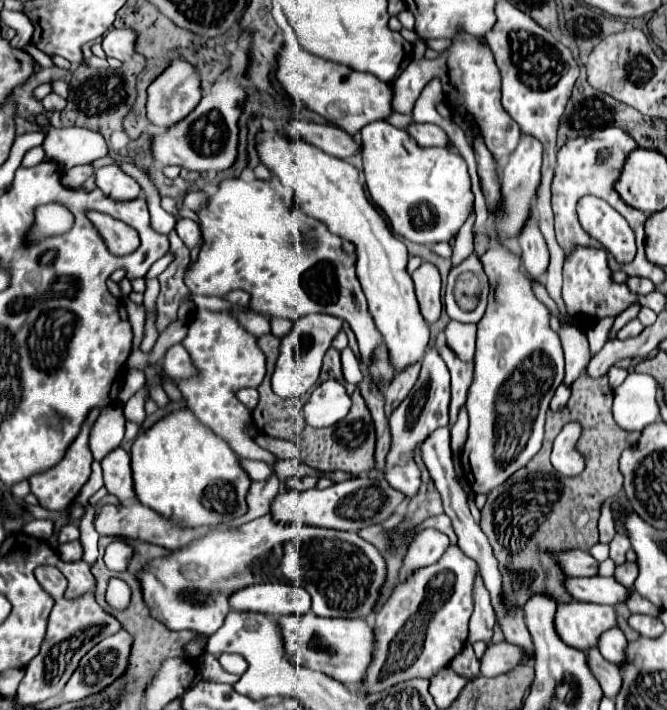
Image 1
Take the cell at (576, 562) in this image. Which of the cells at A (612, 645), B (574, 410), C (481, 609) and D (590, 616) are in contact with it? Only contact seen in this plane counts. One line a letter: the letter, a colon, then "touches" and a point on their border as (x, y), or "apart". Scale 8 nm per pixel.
A: apart
B: touches (566, 549)
C: apart
D: apart

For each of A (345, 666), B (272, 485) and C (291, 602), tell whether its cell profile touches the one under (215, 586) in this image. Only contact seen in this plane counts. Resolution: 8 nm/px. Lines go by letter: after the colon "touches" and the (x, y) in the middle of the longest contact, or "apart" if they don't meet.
A: touches (338, 617)
B: touches (246, 522)
C: touches (275, 582)

